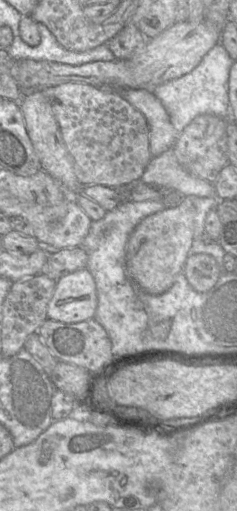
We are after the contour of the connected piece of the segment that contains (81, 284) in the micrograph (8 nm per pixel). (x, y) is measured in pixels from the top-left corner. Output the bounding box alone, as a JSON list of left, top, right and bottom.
[47,268,98,323]

